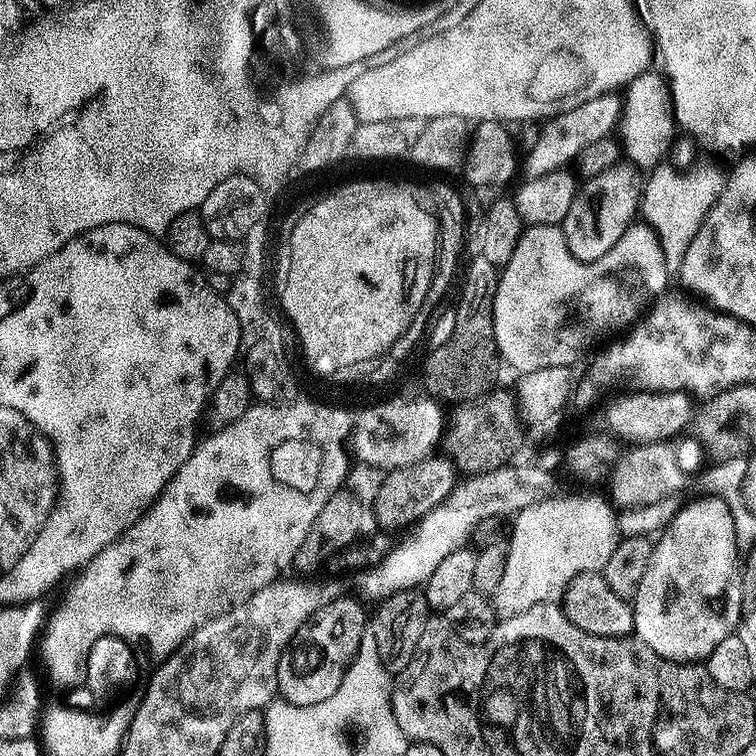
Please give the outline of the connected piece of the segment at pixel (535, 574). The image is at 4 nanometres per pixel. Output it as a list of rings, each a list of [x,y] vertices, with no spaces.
[[[557,494],[552,499],[538,502],[536,505],[524,509],[514,516],[511,521],[512,536],[508,540],[508,557],[506,558],[506,571],[502,573],[502,583],[498,586],[498,590],[490,597],[491,604],[496,610],[497,617],[513,616],[514,614],[522,614],[522,610],[530,610],[530,606],[538,606],[539,604],[551,604],[559,601],[563,597],[564,592],[568,588],[568,583],[572,581],[579,572],[600,572],[606,566],[606,562],[610,562],[610,554],[614,554],[618,543],[617,529],[617,513],[614,511],[613,505],[607,499],[599,500],[596,496],[563,496]]]

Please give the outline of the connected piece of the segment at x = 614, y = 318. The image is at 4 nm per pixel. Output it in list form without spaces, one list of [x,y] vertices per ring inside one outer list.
[[[647,226],[641,227],[640,232],[640,264],[608,264],[609,262],[585,262],[574,258],[566,246],[564,229],[555,227],[525,227],[517,242],[517,248],[513,252],[508,264],[504,265],[496,281],[496,297],[492,300],[492,317],[496,323],[496,345],[500,351],[501,361],[506,362],[512,368],[517,368],[517,373],[523,374],[530,371],[542,370],[543,367],[568,367],[576,366],[576,363],[589,355],[588,347],[595,342],[599,336],[604,336],[607,332],[620,334],[631,329],[633,323],[641,319],[642,314],[647,313],[650,305],[657,298],[665,295],[664,286],[670,280],[670,274],[666,270],[666,258],[662,258],[662,246],[658,242],[656,232]]]

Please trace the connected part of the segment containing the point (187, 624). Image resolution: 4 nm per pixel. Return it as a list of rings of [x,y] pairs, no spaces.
[[[297,398],[283,406],[256,402],[246,410],[246,414],[242,414],[242,418],[230,422],[230,426],[213,431],[211,434],[213,436],[208,436],[205,440],[203,437],[197,443],[190,458],[182,462],[178,474],[174,474],[174,478],[160,493],[160,497],[140,515],[138,522],[134,522],[134,526],[126,529],[113,544],[101,550],[89,564],[83,565],[79,573],[80,580],[71,581],[72,589],[65,594],[64,601],[56,608],[56,613],[49,620],[47,617],[46,627],[38,644],[38,656],[40,652],[49,674],[58,683],[65,684],[66,689],[74,689],[74,681],[80,680],[80,664],[84,664],[84,652],[88,652],[88,644],[92,644],[92,640],[96,640],[100,632],[120,632],[120,636],[128,636],[132,644],[140,644],[140,648],[144,648],[144,652],[148,652],[152,660],[156,660],[160,665],[165,664],[180,649],[181,644],[192,633],[197,632],[207,620],[213,620],[215,616],[221,616],[223,612],[229,612],[231,608],[244,600],[249,600],[254,593],[262,590],[262,586],[271,584],[281,575],[280,568],[286,567],[287,564],[291,565],[295,561],[302,542],[306,542],[306,534],[310,526],[314,526],[314,518],[322,514],[322,506],[330,502],[333,494],[341,491],[348,474],[348,467],[344,465],[343,457],[340,457],[338,450],[340,420],[334,416],[332,406],[329,407],[327,403],[320,408],[315,408],[302,398]]]

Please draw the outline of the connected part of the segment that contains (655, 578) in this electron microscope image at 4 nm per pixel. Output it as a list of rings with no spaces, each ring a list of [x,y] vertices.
[[[701,495],[701,500],[692,500],[688,505],[686,503],[679,509],[677,515],[668,524],[658,539],[653,543],[652,553],[650,554],[650,566],[646,566],[646,574],[642,574],[642,582],[638,582],[636,599],[631,601],[632,605],[632,623],[634,625],[635,639],[643,641],[650,650],[654,650],[664,660],[678,660],[681,662],[704,662],[722,642],[722,638],[733,635],[741,623],[740,611],[742,610],[742,549],[736,544],[736,535],[734,534],[734,518],[730,514],[730,507],[724,500],[716,496]]]

